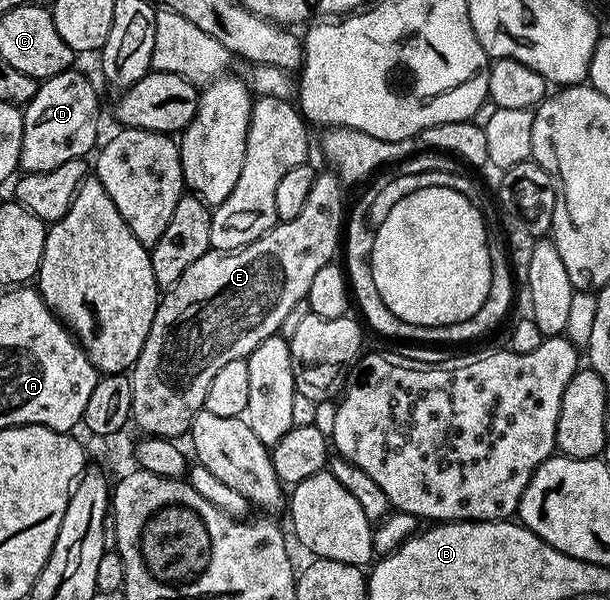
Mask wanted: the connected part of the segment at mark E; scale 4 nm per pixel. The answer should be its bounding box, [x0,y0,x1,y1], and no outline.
[130,174,346,438]

